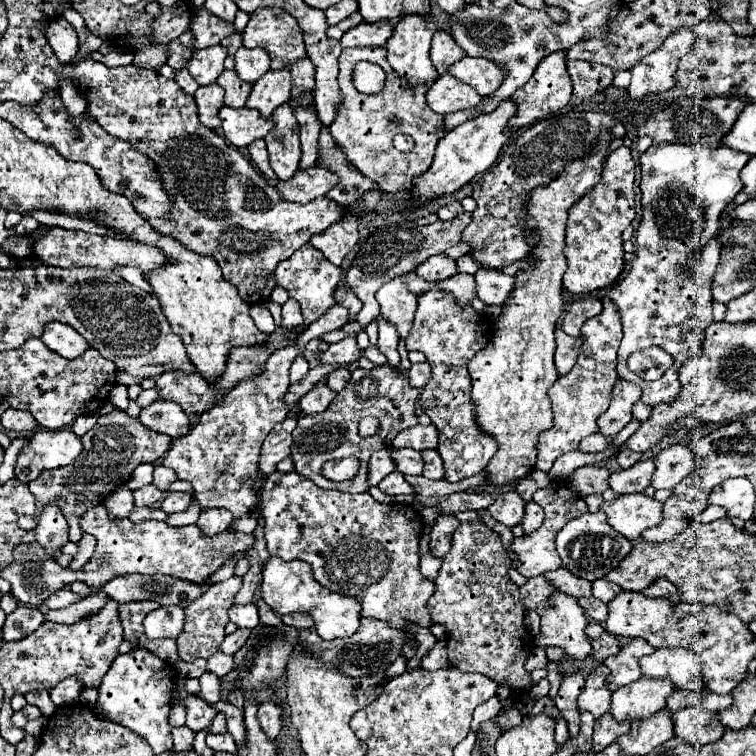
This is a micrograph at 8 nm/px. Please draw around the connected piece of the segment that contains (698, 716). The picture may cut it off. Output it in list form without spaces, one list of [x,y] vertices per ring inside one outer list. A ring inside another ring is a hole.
[[[682,708],[672,714],[674,720],[674,734],[694,748],[702,748],[710,742],[716,742],[722,734],[724,728],[716,716],[716,712],[708,712],[704,708]]]

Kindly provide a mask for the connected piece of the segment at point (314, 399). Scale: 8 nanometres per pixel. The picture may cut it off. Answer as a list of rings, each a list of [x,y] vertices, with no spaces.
[[[316,384],[306,396],[299,400],[299,408],[302,408],[304,414],[318,414],[328,408],[328,404],[334,400],[336,392],[330,392],[326,384]]]

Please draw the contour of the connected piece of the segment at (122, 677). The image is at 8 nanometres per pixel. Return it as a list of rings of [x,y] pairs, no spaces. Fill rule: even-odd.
[[[134,648],[128,654],[118,654],[106,672],[100,688],[96,706],[104,710],[106,718],[118,722],[124,728],[130,728],[134,734],[142,736],[148,742],[154,754],[168,752],[172,748],[168,712],[172,702],[172,692],[176,688],[178,674],[172,664],[162,658],[146,652],[142,648]]]

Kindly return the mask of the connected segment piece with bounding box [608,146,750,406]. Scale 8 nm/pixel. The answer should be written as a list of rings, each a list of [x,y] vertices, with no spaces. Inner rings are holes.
[[[650,146],[640,156],[642,220],[636,230],[636,258],[620,286],[608,292],[608,298],[616,304],[624,326],[616,372],[620,378],[642,388],[640,400],[648,406],[678,398],[682,390],[678,368],[704,342],[706,328],[712,322],[710,280],[688,278],[680,272],[684,264],[690,264],[694,250],[716,236],[722,210],[742,190],[740,170],[748,160],[748,154],[730,150],[728,146],[714,150],[702,146]],[[650,346],[660,346],[674,358],[672,368],[656,382],[640,380],[626,366],[632,352]]]

